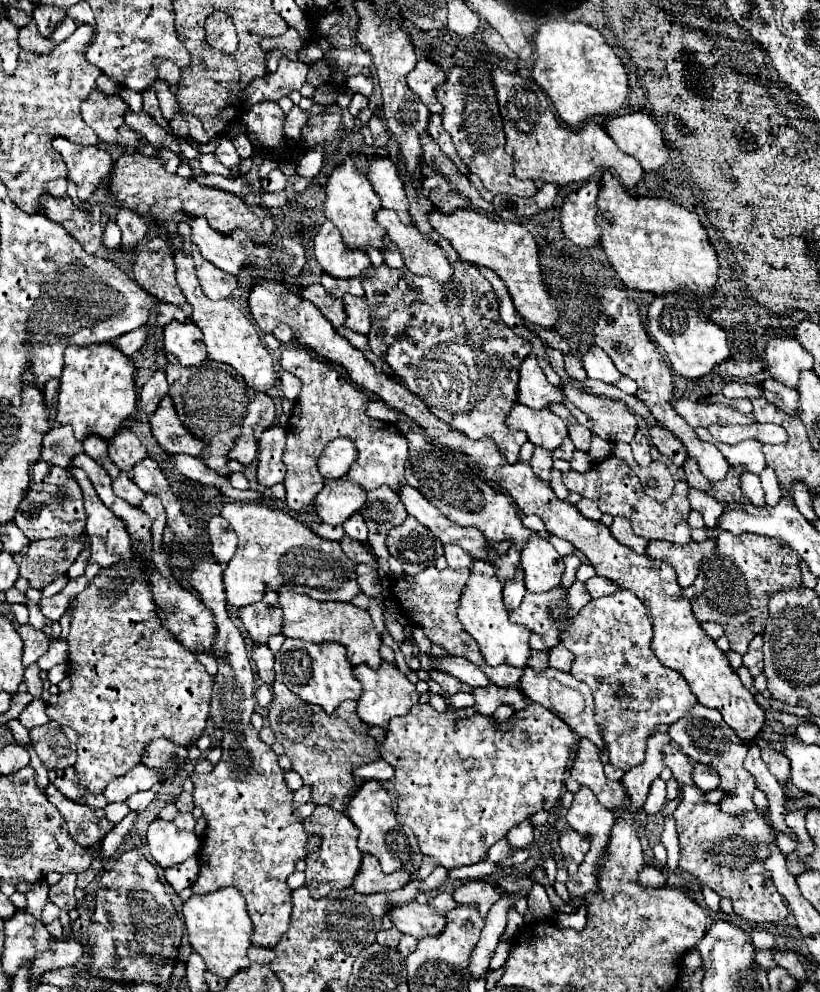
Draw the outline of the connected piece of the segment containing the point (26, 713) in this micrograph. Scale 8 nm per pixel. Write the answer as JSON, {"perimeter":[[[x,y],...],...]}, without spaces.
{"perimeter":[[[32,700],[20,714],[20,722],[22,726],[26,726],[28,730],[30,728],[36,728],[36,726],[42,726],[48,722],[48,716],[46,716],[46,702],[44,700]]]}

